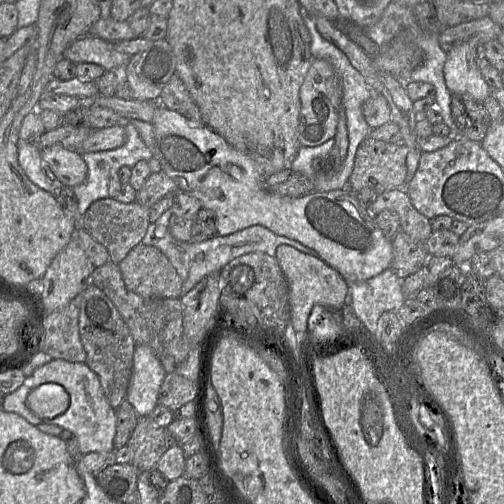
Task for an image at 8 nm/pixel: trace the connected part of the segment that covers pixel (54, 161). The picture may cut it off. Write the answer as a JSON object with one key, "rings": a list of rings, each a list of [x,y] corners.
{"rings":[[[51,146],[41,148],[40,156],[54,176],[65,186],[74,187],[85,181],[87,165],[76,150]]]}

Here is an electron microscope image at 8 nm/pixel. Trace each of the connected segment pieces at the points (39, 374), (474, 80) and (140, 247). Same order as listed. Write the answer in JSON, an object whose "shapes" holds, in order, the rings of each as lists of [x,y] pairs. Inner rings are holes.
{"shapes":[[[[52,359],[50,362],[36,368],[30,376],[25,378],[23,384],[18,389],[3,396],[1,409],[6,412],[19,414],[34,426],[47,423],[71,431],[78,440],[82,455],[90,452],[113,453],[115,450],[116,410],[106,399],[98,376],[84,362]],[[43,383],[59,384],[69,395],[68,409],[63,414],[52,419],[37,417],[26,404],[29,393]]],[[[463,43],[447,53],[444,78],[451,94],[464,94],[482,103],[492,89],[484,80],[477,66],[481,47],[474,43]]],[[[139,243],[118,264],[125,286],[144,298],[180,298],[182,280],[156,247]]]]}

